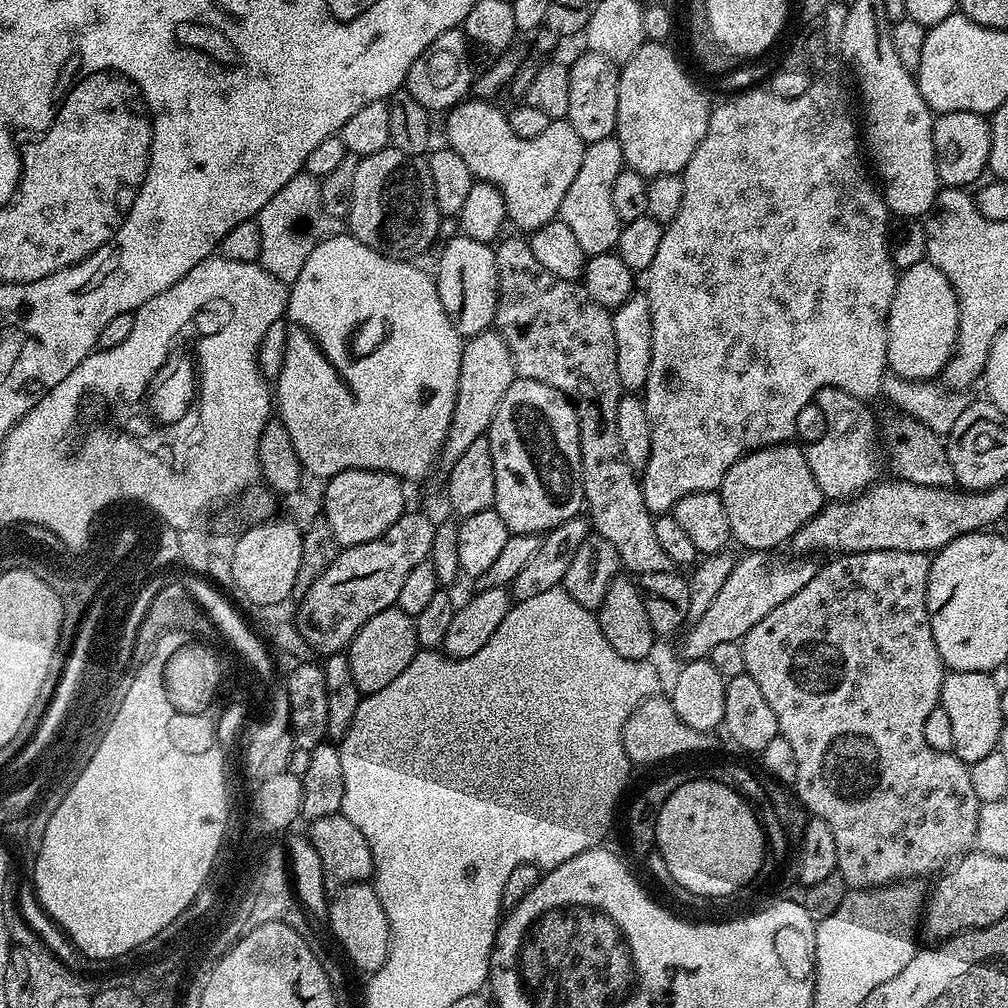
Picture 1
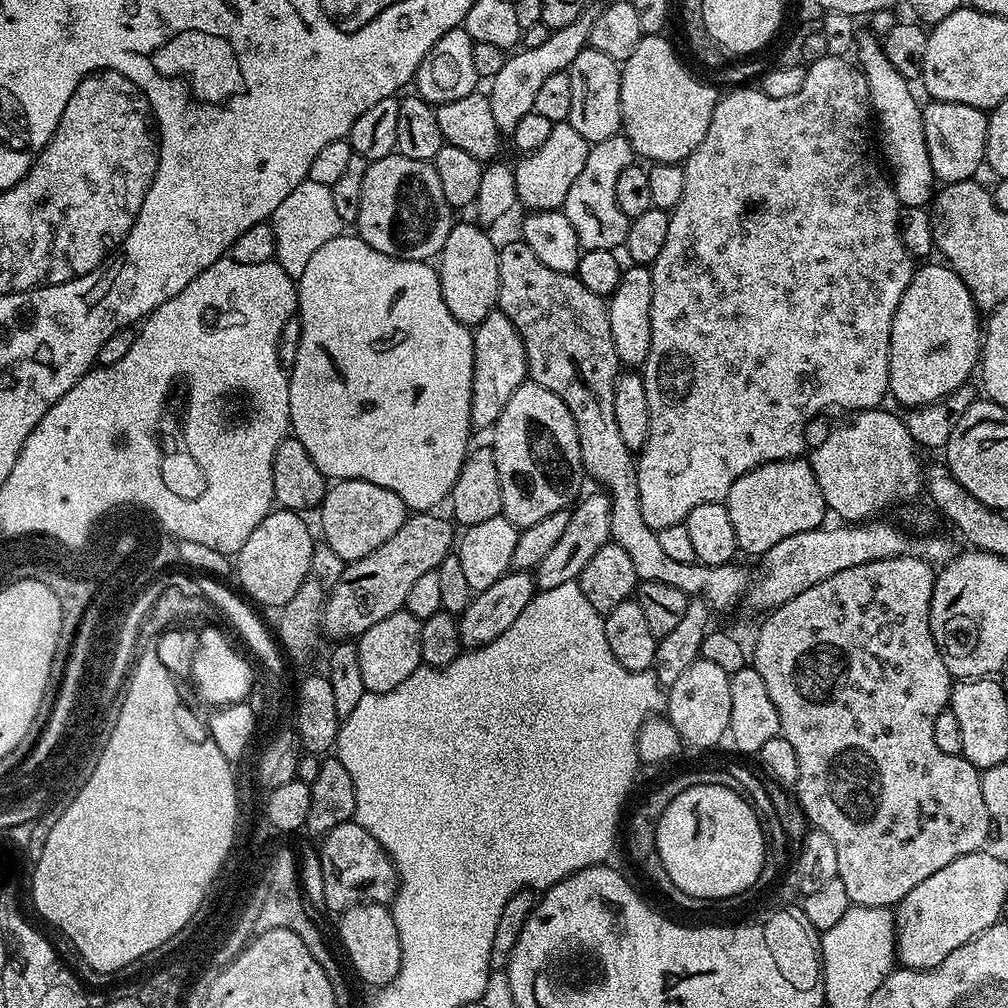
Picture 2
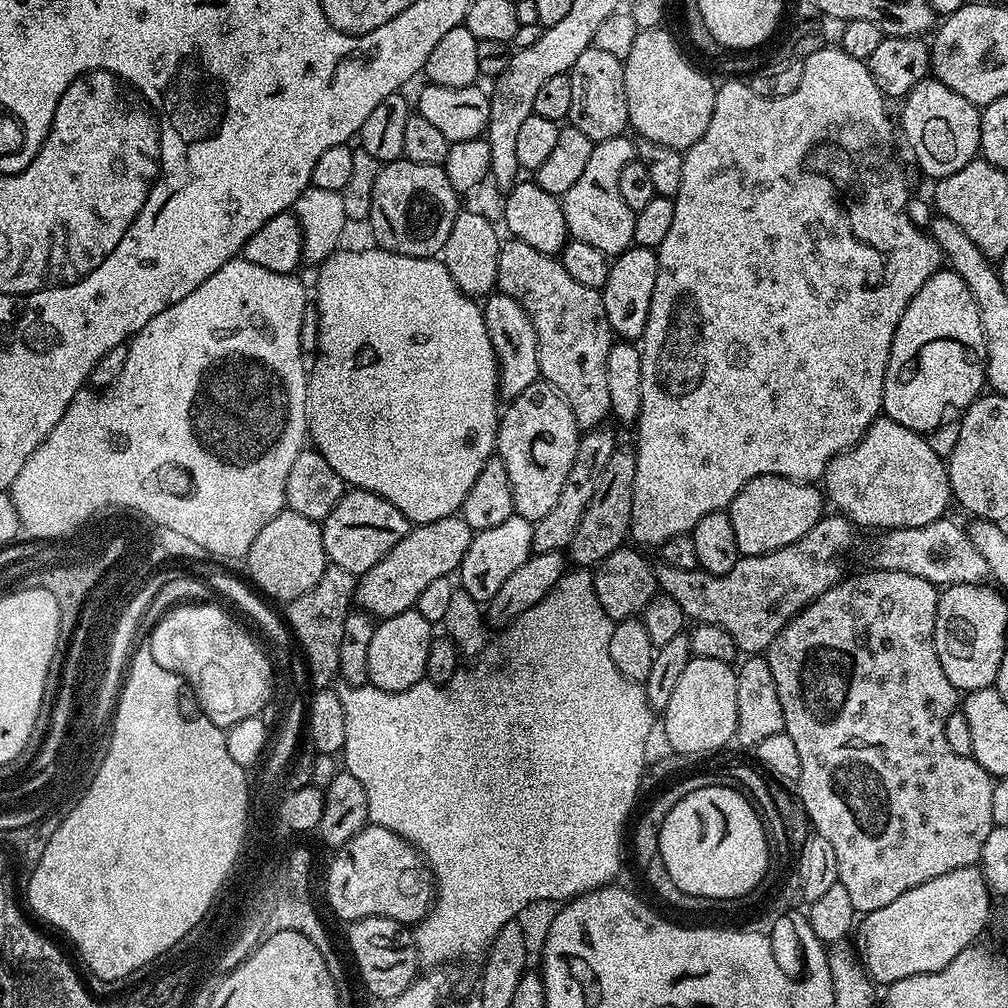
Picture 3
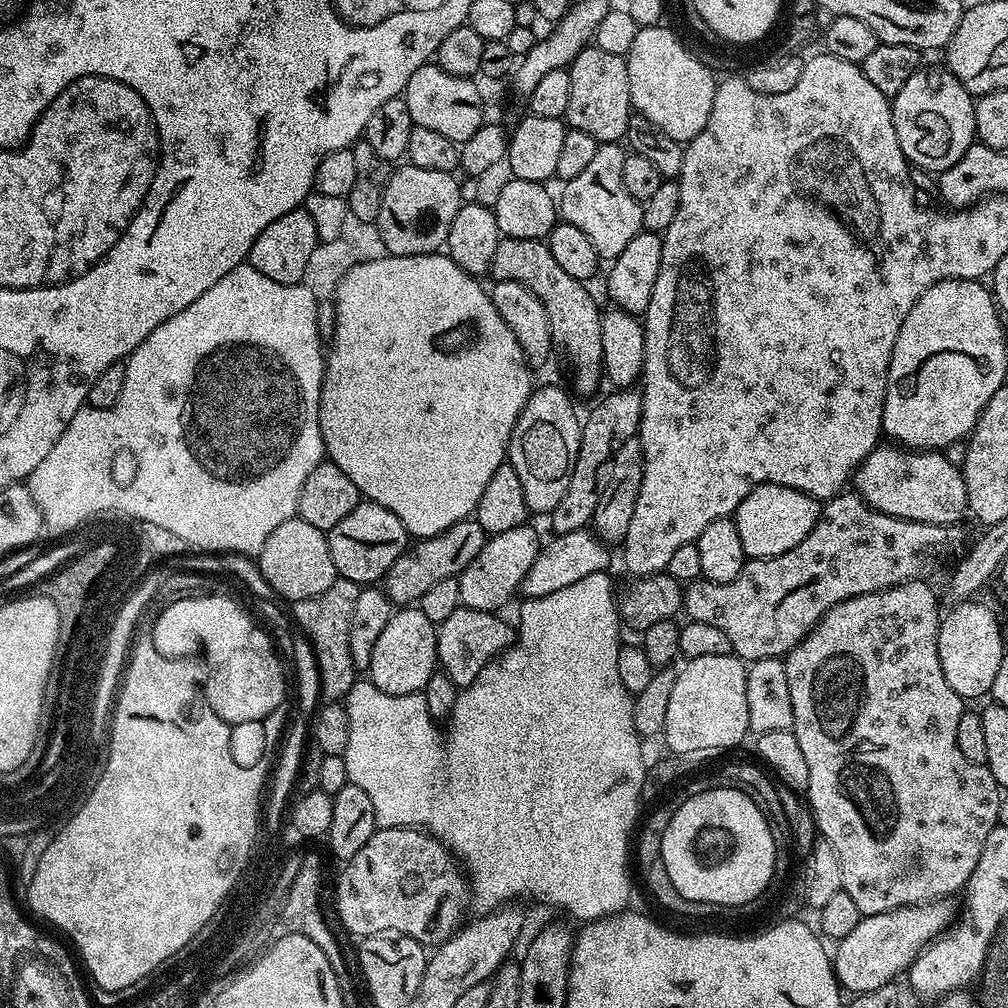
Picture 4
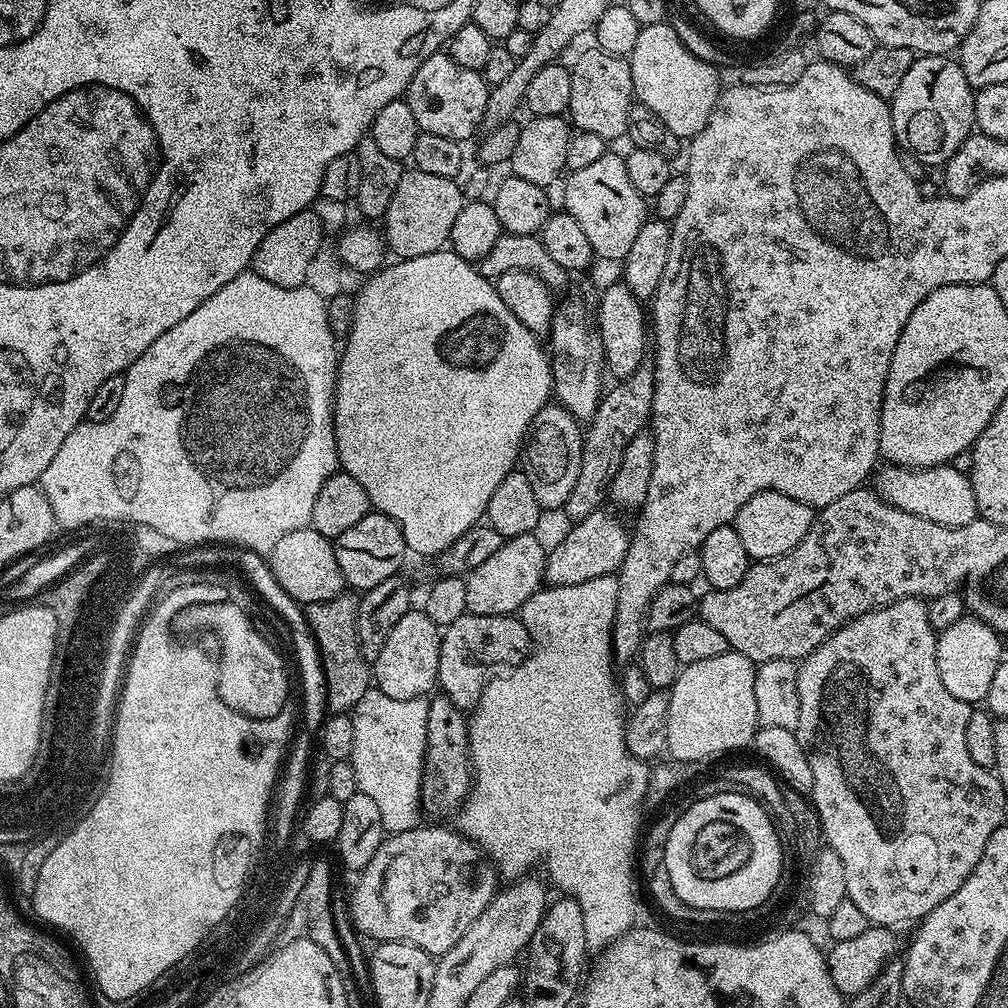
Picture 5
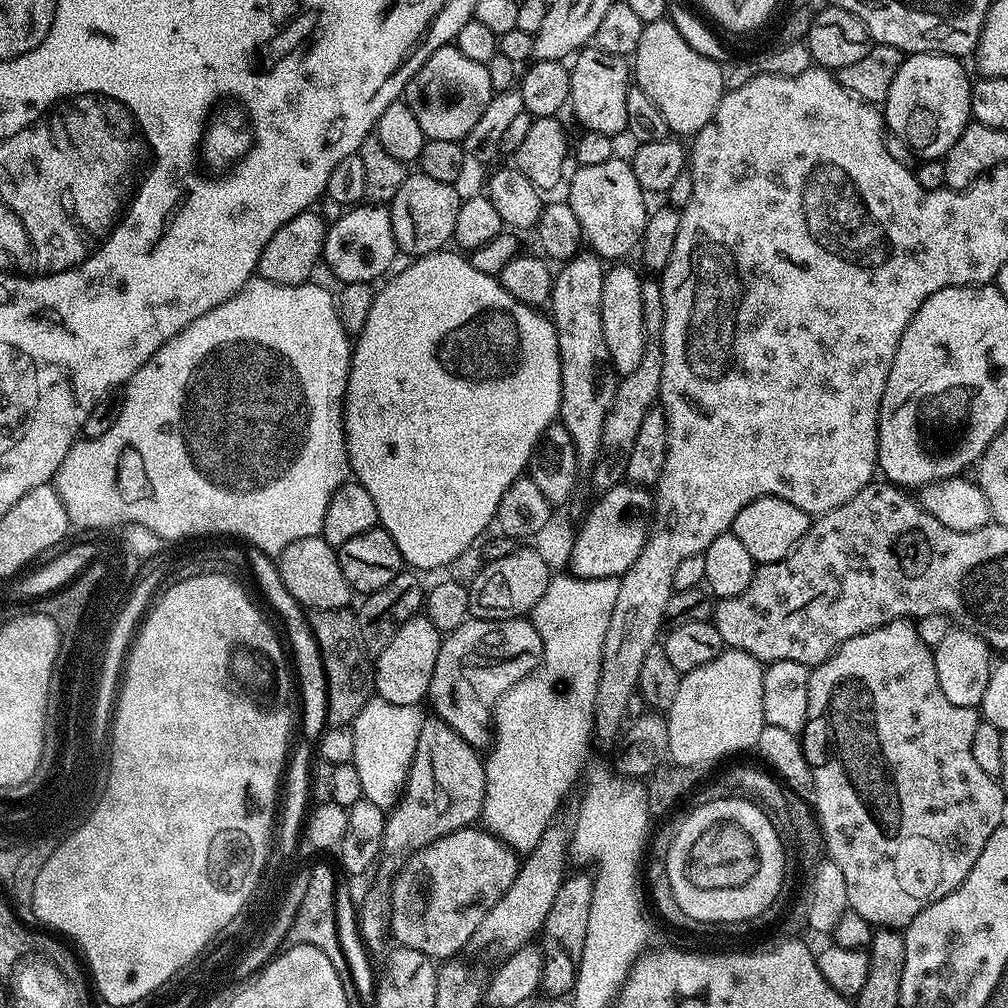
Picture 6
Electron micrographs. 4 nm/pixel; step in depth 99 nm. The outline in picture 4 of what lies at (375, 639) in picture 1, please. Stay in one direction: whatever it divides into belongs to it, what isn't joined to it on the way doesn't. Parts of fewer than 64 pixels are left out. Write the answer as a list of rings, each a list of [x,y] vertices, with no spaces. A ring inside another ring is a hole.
[[[404,606],[393,611],[378,642],[374,642],[374,654],[370,654],[367,679],[386,694],[401,696],[423,693],[426,682],[430,682],[430,678],[438,670],[436,629],[437,625],[432,624],[418,606]]]

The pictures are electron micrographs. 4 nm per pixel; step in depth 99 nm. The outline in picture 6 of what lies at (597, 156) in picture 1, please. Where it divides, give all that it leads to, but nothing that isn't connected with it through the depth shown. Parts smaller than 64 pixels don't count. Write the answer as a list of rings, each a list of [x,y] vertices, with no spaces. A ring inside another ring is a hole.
[[[613,158],[598,166],[579,166],[567,181],[566,203],[574,210],[574,218],[584,231],[591,251],[608,262],[620,262],[637,251],[644,238],[644,227],[650,215],[644,209],[646,193],[638,186],[634,170],[627,159]]]

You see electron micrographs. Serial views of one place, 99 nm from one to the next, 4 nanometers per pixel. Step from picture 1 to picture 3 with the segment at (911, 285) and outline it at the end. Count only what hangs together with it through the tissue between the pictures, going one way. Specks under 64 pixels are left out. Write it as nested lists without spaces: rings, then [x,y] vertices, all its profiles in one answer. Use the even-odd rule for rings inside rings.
[[[941,270],[934,273],[928,281],[922,286],[922,290],[918,290],[918,294],[914,294],[914,298],[906,306],[906,310],[902,314],[902,318],[896,327],[894,334],[894,342],[890,346],[890,358],[888,359],[888,369],[886,370],[886,378],[884,379],[884,406],[883,415],[887,419],[898,422],[902,426],[906,426],[910,430],[921,434],[929,434],[940,427],[953,414],[963,413],[964,409],[969,408],[976,400],[977,396],[985,391],[986,381],[988,378],[988,337],[984,334],[982,326],[982,318],[980,311],[976,305],[974,294],[970,294],[970,290],[966,286],[966,282],[962,282],[962,278],[957,272],[951,270]]]

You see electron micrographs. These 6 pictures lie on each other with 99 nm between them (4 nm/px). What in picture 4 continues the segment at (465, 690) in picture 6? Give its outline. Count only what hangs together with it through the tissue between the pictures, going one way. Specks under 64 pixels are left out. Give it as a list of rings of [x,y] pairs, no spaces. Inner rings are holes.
[[[462,606],[458,610],[454,610],[454,614],[450,614],[450,618],[446,618],[446,622],[438,625],[436,629],[436,658],[439,667],[456,683],[457,689],[467,688],[469,684],[472,684],[476,675],[494,657],[500,655],[505,648],[514,643],[513,625],[511,628],[502,617],[503,615],[494,612],[483,612]]]

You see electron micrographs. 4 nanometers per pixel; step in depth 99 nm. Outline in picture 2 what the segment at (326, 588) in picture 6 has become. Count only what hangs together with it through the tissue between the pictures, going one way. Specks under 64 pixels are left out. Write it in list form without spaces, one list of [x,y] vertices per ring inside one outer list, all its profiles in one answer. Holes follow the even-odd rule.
[[[287,510],[269,512],[266,518],[262,518],[262,522],[258,522],[254,534],[250,534],[239,552],[235,553],[236,576],[244,587],[243,595],[249,601],[278,610],[283,604],[290,602],[294,594],[298,594],[298,586],[302,586],[312,570],[314,547],[312,532],[304,518],[301,513]]]

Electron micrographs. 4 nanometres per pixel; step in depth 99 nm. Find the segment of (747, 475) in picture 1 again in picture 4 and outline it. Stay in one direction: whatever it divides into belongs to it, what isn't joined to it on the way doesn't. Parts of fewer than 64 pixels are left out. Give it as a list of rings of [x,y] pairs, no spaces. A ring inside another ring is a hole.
[[[757,484],[754,490],[750,490],[750,494],[746,494],[746,498],[736,507],[734,513],[738,538],[742,538],[745,557],[765,560],[768,556],[786,554],[786,550],[794,550],[794,546],[798,546],[798,542],[802,542],[802,538],[806,538],[806,534],[810,534],[812,527],[820,521],[821,507],[821,501],[807,496],[797,488],[781,484]]]

